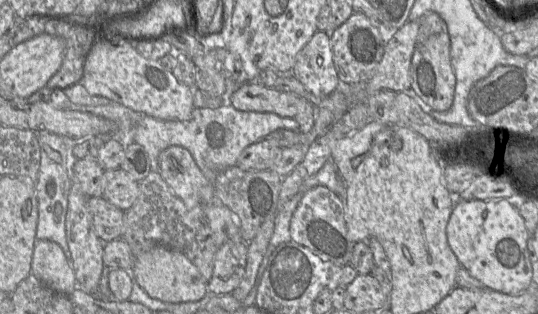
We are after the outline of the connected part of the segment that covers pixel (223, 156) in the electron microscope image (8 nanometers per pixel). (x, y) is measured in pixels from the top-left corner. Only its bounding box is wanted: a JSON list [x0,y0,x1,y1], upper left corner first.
[134,105,298,183]

